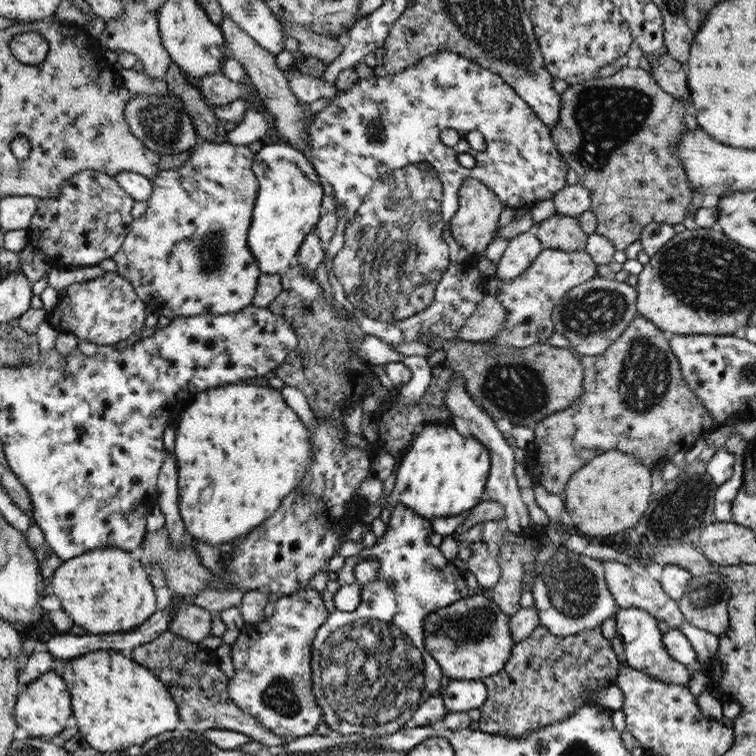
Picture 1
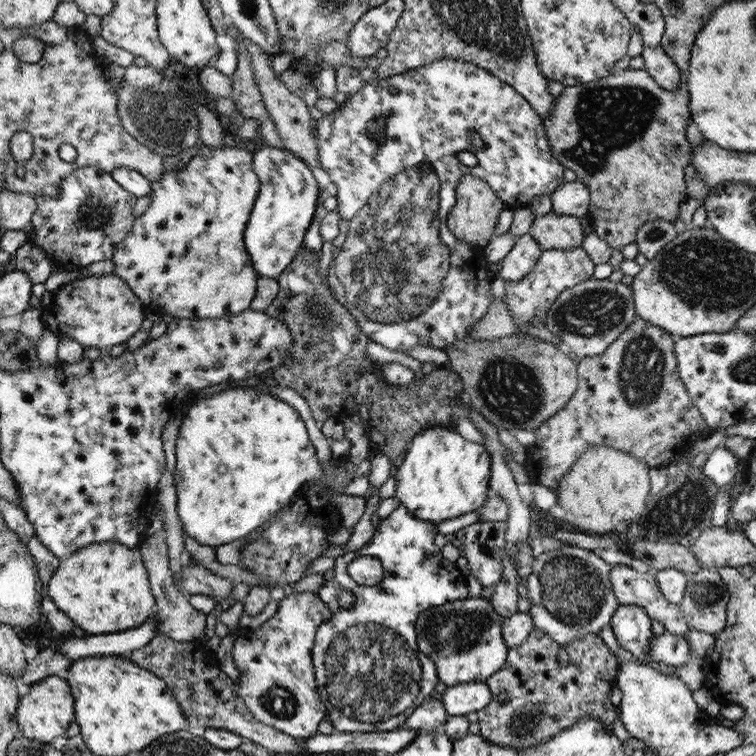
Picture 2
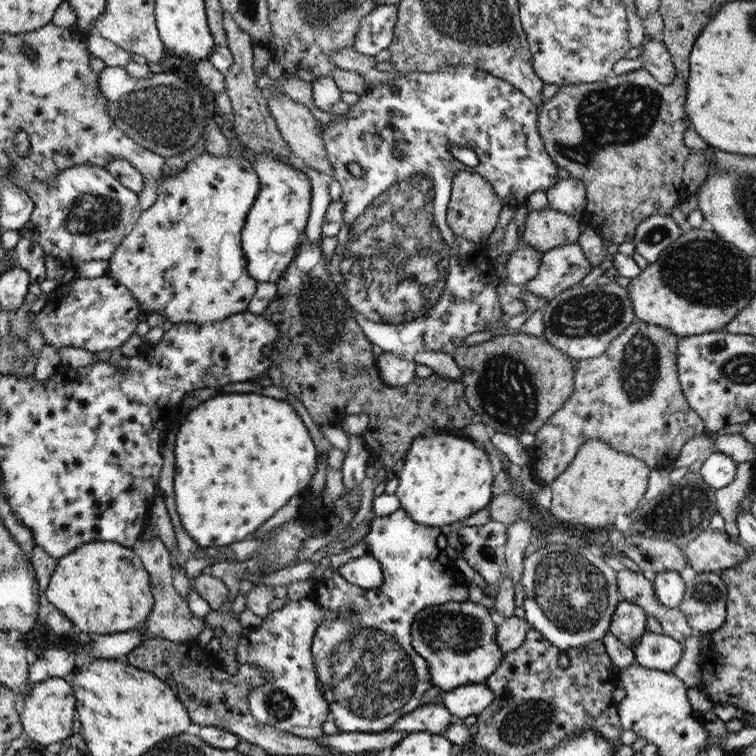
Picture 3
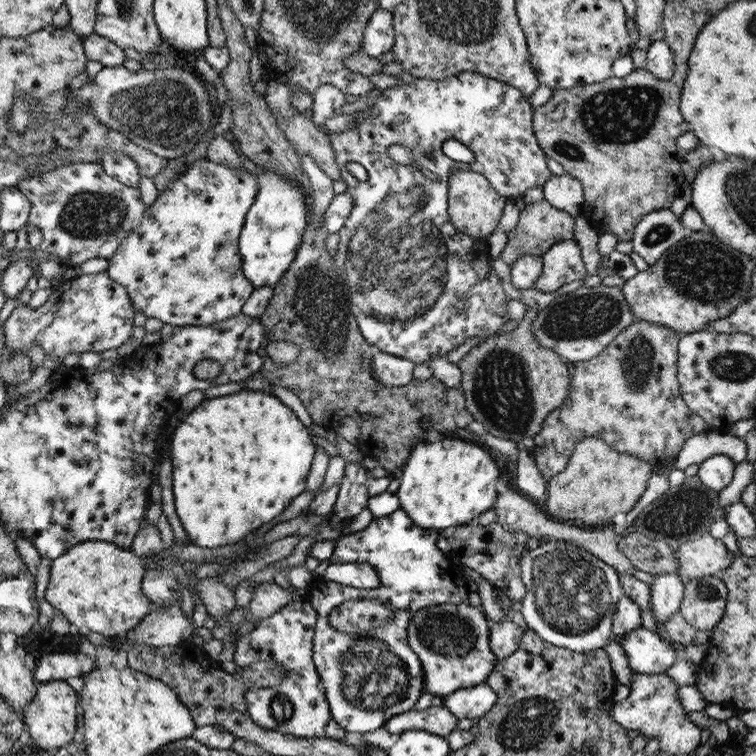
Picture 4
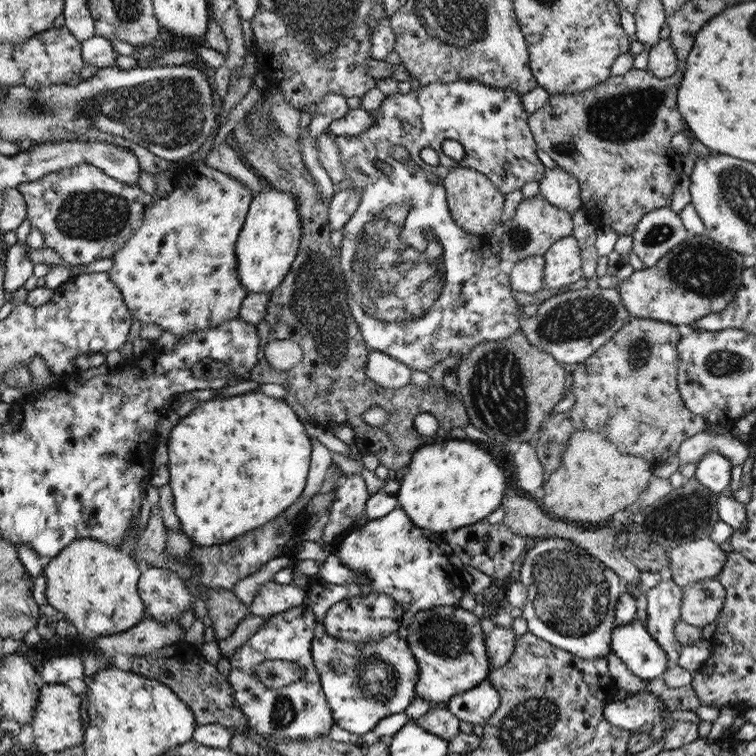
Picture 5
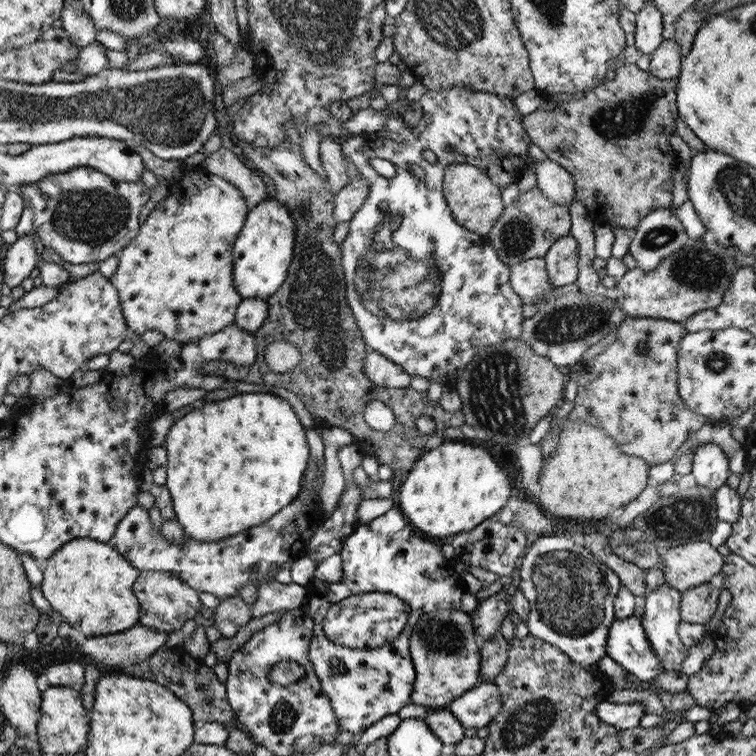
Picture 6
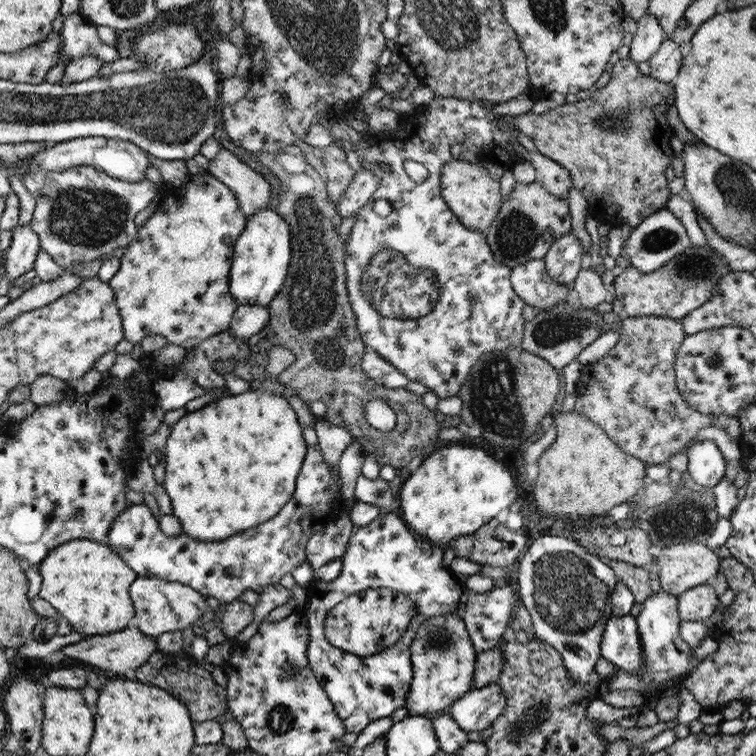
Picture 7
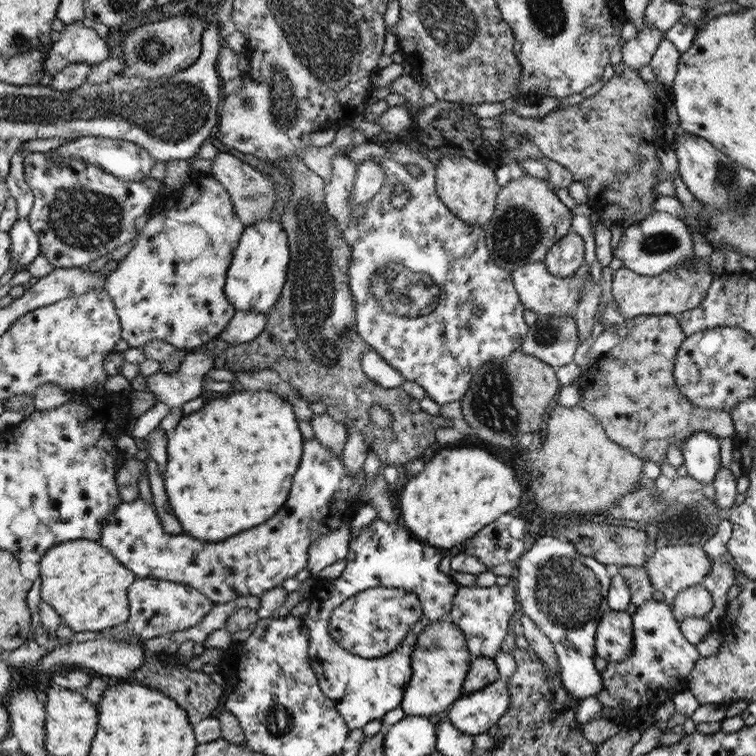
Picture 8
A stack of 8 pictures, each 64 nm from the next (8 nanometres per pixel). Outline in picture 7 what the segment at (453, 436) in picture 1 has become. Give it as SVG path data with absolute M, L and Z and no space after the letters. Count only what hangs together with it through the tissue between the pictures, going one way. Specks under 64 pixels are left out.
M452 443L451 445L446 445L445 447L441 447L440 449L432 450L431 454L425 455L425 458L420 465L420 467L411 474L410 477L401 484L400 488L397 490L397 501L399 502L399 509L401 509L401 518L406 522L406 525L415 532L420 538L427 538L432 543L440 542L440 544L451 545L455 539L458 539L460 535L470 535L476 530L480 529L482 525L488 523L490 520L495 519L498 512L500 510L504 510L504 508L509 508L516 502L518 498L518 490L516 490L516 482L514 482L514 478L510 476L510 472L497 462L496 459L492 458L488 452L482 450L482 448L475 448L471 446L459 445L458 443Z

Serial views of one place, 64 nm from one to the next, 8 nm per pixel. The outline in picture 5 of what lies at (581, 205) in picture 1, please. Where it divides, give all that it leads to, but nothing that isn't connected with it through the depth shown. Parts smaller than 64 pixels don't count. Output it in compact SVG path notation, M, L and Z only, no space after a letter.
M545 167L539 180L539 192L550 204L570 214L582 204L578 179L562 167Z

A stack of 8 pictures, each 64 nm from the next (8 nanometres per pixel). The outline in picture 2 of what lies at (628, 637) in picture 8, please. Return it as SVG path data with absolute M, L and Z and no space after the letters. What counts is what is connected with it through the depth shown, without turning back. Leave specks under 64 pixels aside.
M665 631L663 635L654 635L649 642L649 658L655 662L671 664L671 666L681 667L689 661L692 649L685 636L677 636L671 632Z

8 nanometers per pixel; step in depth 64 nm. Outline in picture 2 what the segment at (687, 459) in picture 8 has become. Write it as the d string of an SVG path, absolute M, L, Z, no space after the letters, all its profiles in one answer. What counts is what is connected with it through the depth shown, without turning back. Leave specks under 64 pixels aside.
M718 446L712 454L709 455L703 472L710 481L720 489L735 481L736 468L738 460L730 451L723 446Z

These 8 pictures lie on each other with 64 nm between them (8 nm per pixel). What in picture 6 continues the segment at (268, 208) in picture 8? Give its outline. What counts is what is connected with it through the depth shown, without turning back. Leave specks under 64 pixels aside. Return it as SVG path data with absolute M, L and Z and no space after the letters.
M225 147L206 155L202 167L237 186L248 209L267 198L268 191L258 173L248 169L234 152Z

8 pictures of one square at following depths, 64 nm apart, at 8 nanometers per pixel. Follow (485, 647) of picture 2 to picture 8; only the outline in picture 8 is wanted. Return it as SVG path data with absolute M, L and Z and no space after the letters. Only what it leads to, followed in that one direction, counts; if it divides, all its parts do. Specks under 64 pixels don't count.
M447 617L431 622L418 635L411 654L411 679L401 702L405 715L429 717L443 716L453 702L460 698L461 688L473 660L462 631Z

